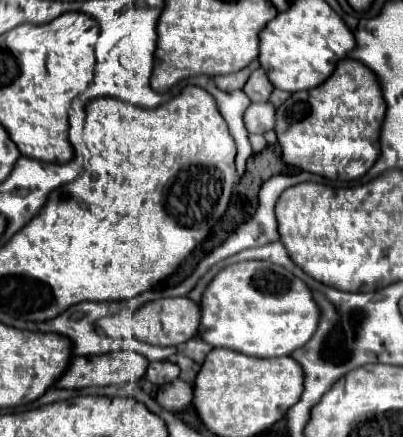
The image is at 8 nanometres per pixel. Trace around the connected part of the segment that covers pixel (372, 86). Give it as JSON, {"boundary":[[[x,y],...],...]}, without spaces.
{"boundary":[[[347,57],[337,63],[335,73],[325,83],[321,83],[319,87],[311,91],[293,93],[277,109],[275,131],[283,149],[283,161],[289,165],[301,167],[309,173],[323,175],[327,179],[341,179],[341,181],[359,179],[373,167],[373,163],[377,161],[381,153],[379,133],[381,133],[381,125],[385,119],[385,111],[387,111],[387,105],[385,105],[377,75],[361,61]]]}

